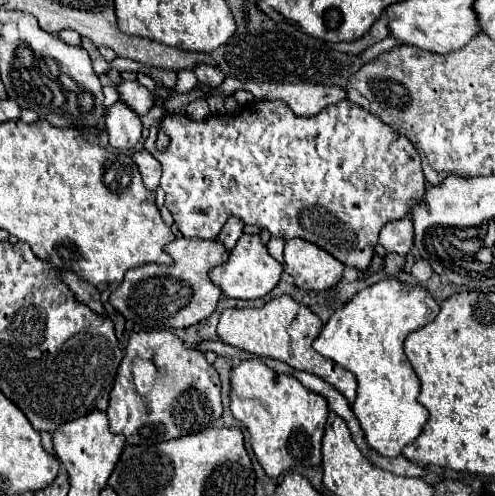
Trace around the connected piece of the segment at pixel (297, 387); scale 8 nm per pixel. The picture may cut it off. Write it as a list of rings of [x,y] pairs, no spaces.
[[[244,360],[230,372],[230,410],[250,432],[256,460],[270,478],[296,466],[318,466],[322,462],[322,436],[328,418],[324,396],[302,386],[294,376],[278,374],[260,360]]]

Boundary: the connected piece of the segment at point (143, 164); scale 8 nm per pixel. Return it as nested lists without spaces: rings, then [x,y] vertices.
[[[140,150],[134,154],[134,162],[142,174],[142,182],[148,190],[156,190],[158,188],[158,180],[160,180],[160,162],[146,150]]]

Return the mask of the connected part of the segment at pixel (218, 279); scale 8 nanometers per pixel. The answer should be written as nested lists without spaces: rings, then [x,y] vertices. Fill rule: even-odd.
[[[240,236],[236,246],[230,250],[228,262],[208,272],[210,280],[222,288],[224,296],[242,298],[242,300],[256,300],[266,296],[278,284],[280,274],[282,274],[282,264],[268,254],[266,246],[260,242],[258,236]]]

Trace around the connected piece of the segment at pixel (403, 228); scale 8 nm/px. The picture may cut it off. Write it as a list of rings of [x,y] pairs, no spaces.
[[[410,216],[402,218],[402,220],[388,222],[380,230],[380,238],[378,238],[378,242],[388,252],[396,252],[400,256],[406,256],[410,252],[412,240],[414,240],[414,232],[412,232],[412,218]]]

